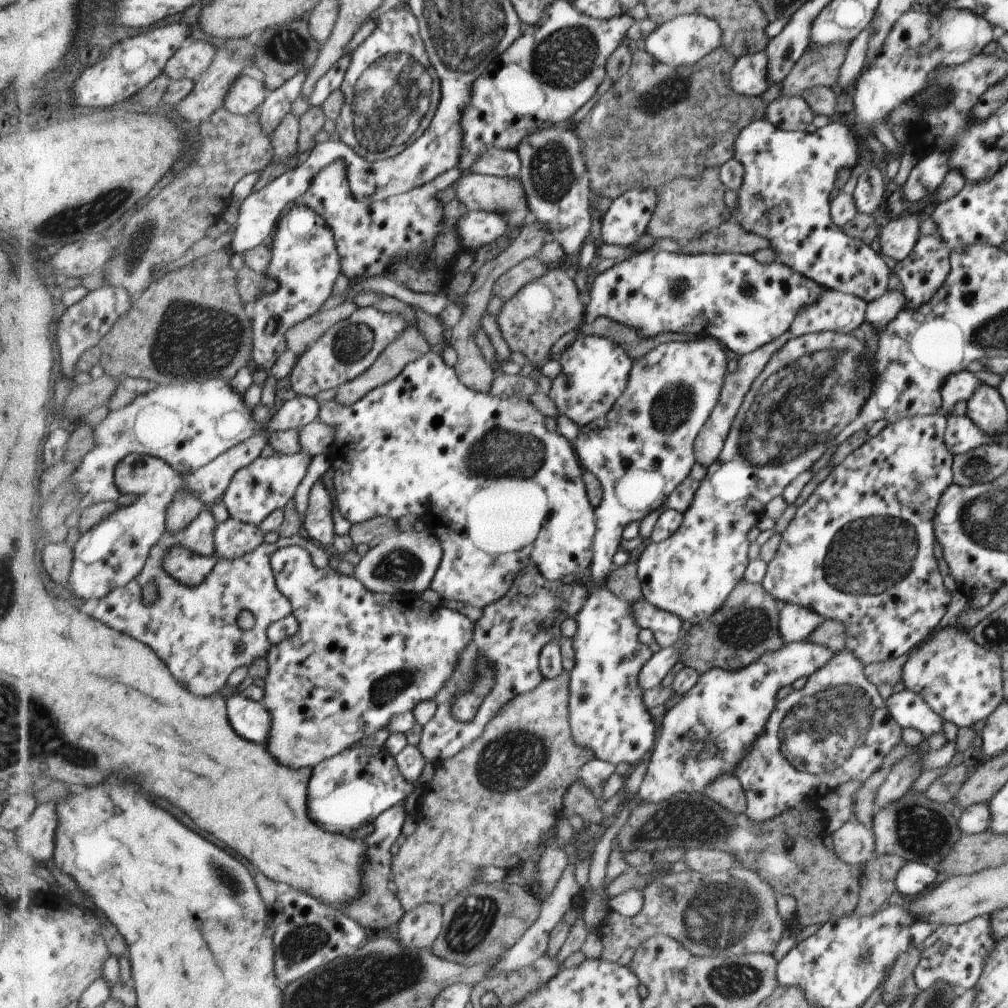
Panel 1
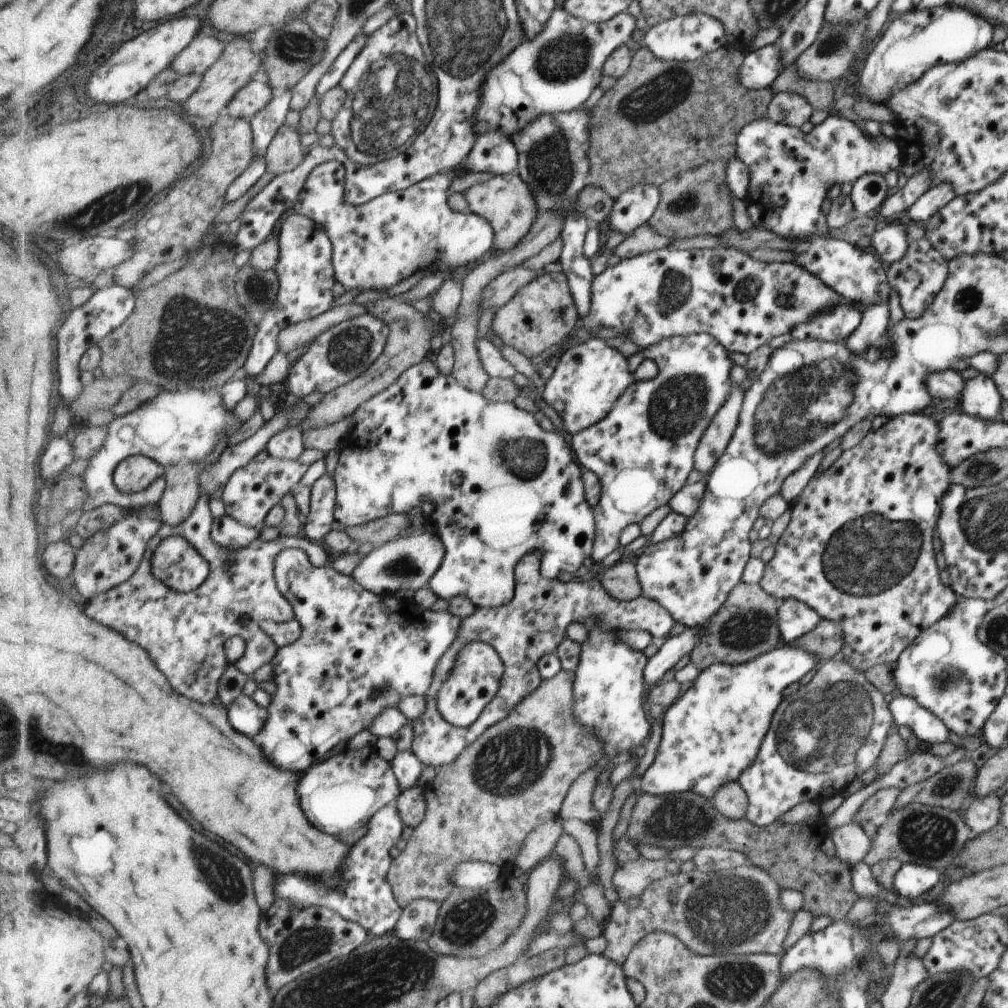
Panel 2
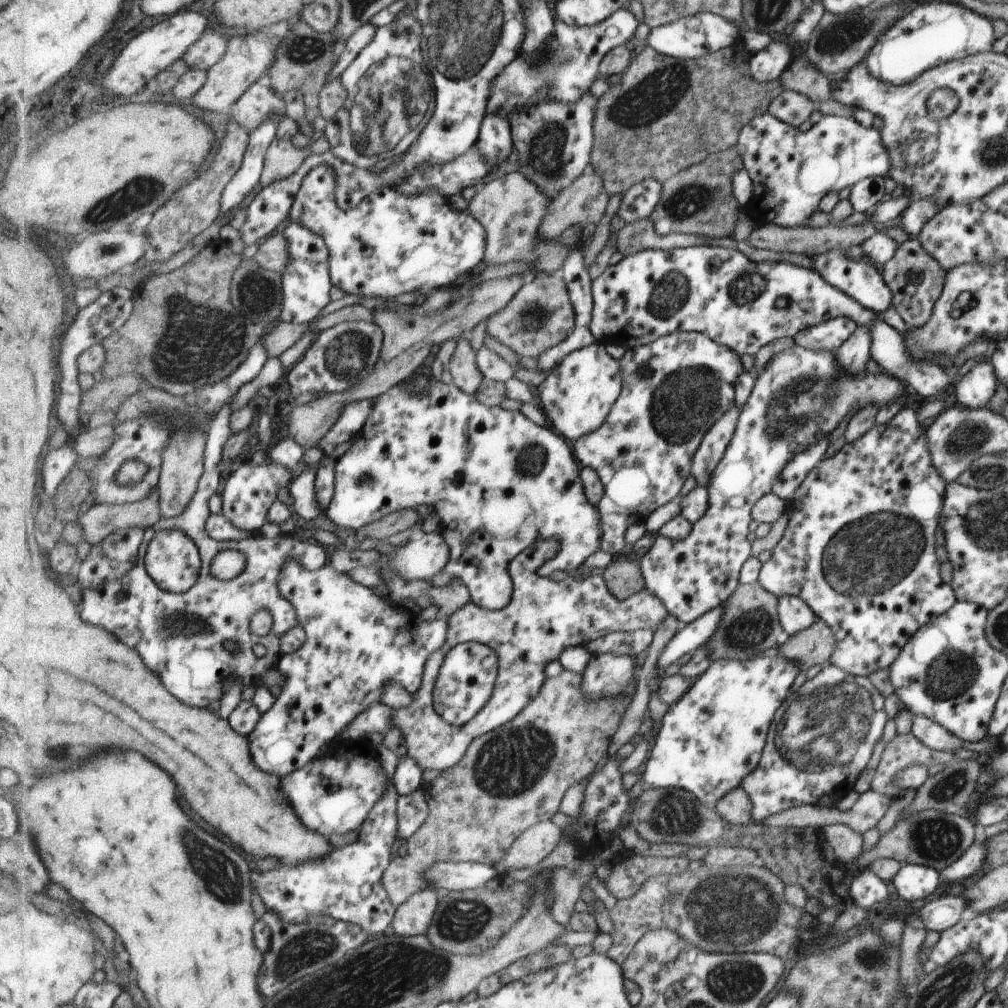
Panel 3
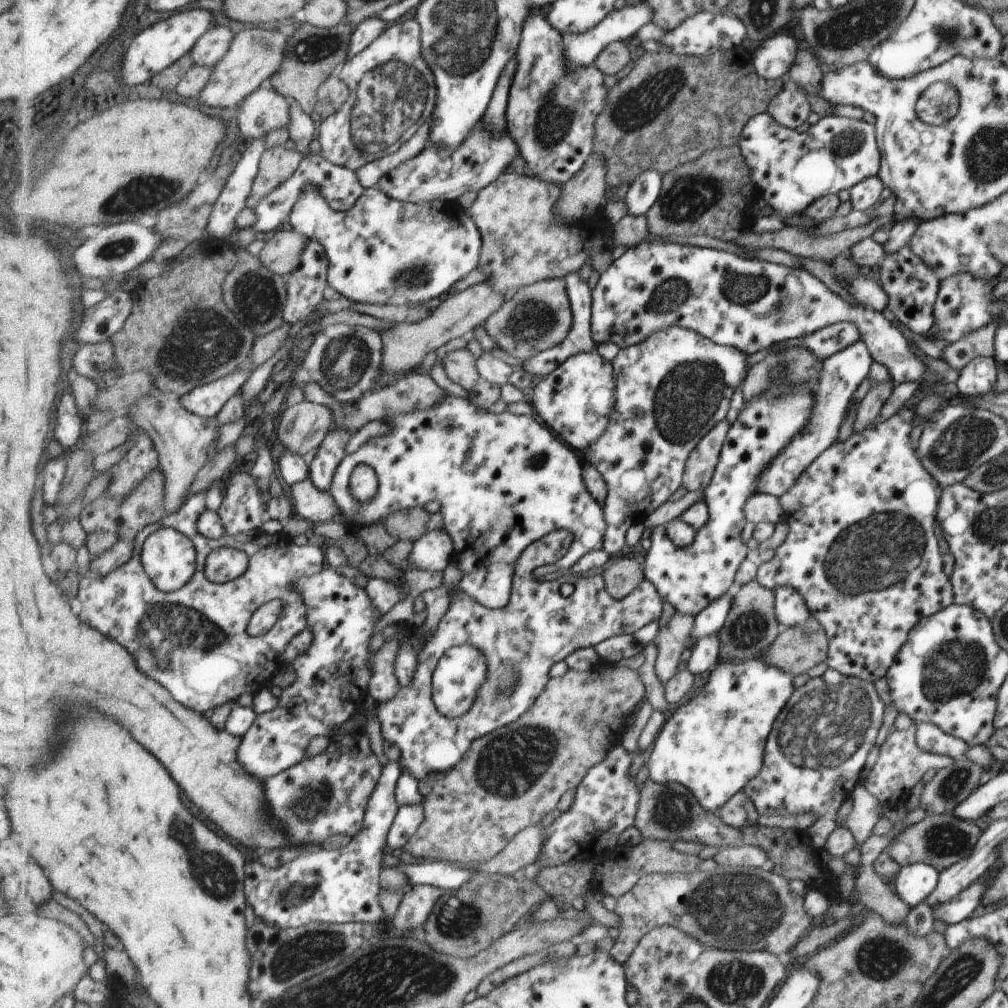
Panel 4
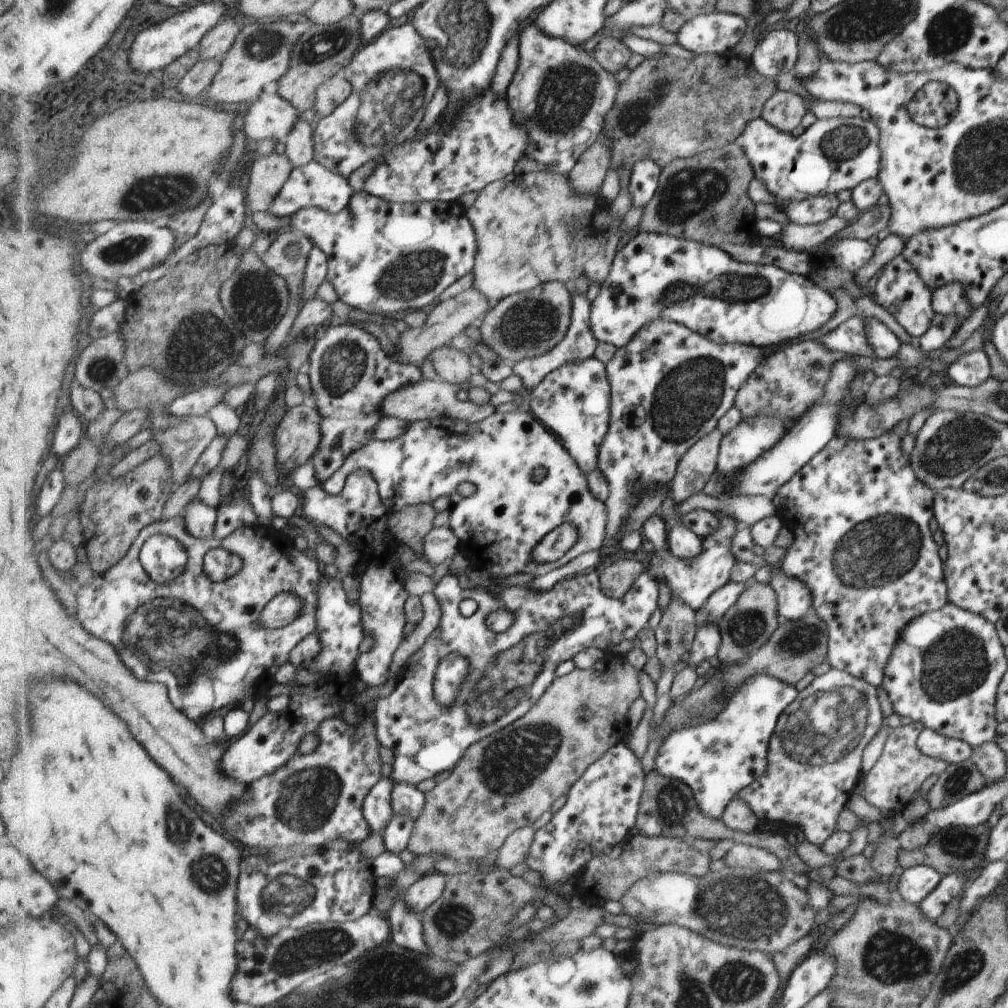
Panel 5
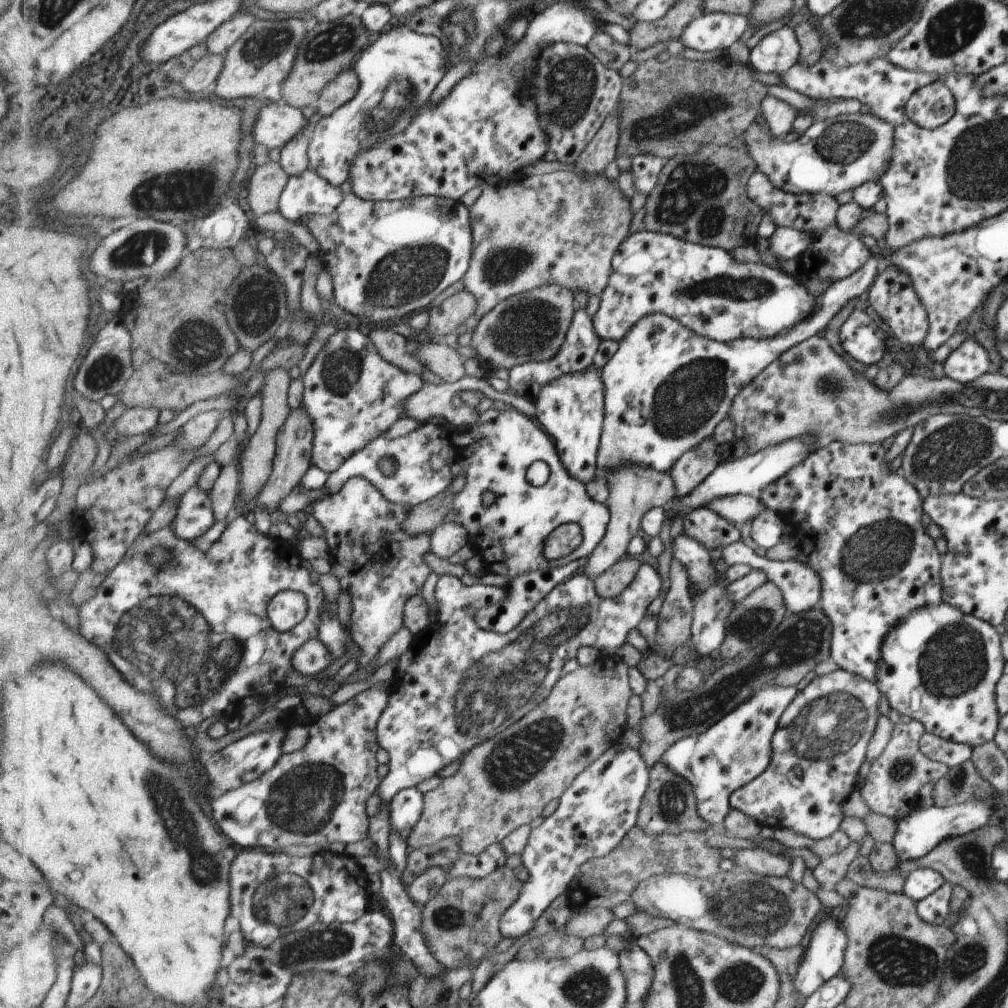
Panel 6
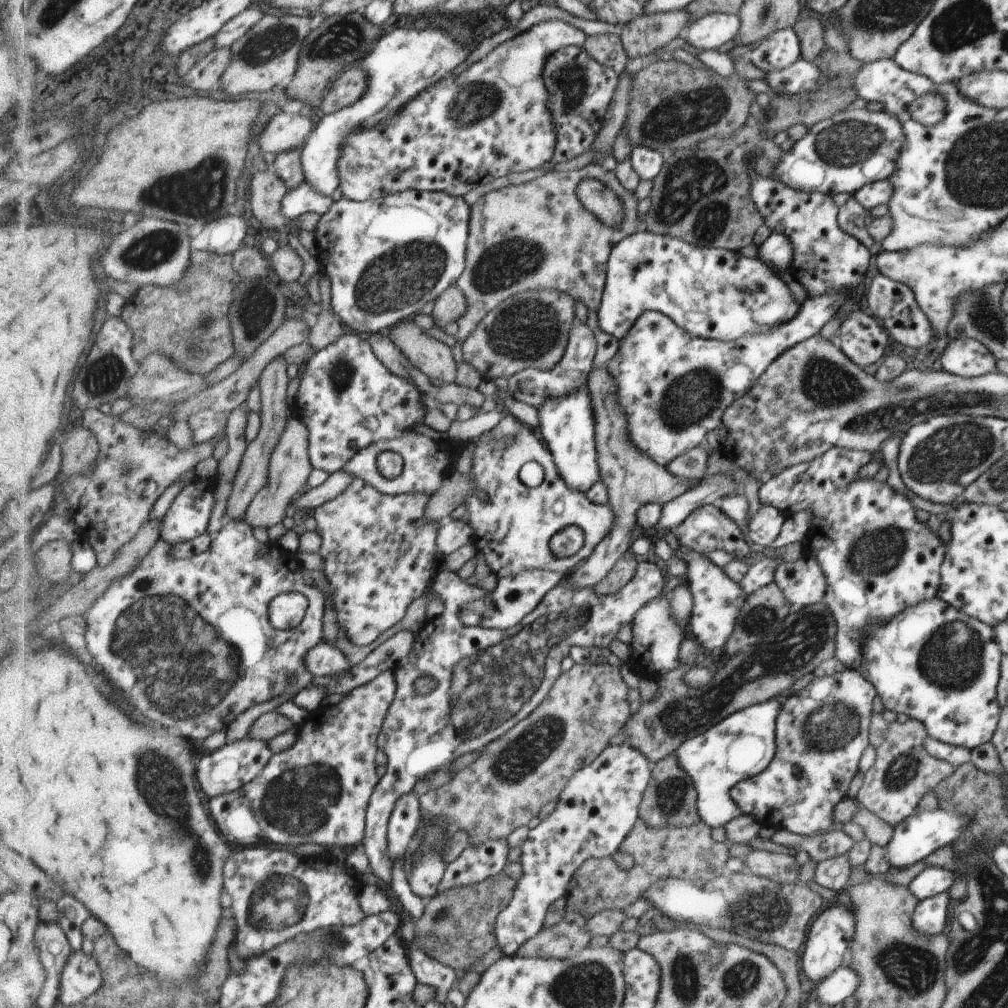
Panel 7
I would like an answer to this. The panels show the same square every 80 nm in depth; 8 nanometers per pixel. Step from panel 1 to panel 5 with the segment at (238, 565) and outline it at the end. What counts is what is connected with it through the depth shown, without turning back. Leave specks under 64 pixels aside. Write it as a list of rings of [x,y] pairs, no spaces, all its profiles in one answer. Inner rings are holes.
[[[182,514],[146,526],[118,565],[104,575],[97,575],[92,583],[81,586],[76,597],[75,617],[97,638],[107,638],[107,642],[119,646],[119,650],[123,650],[123,660],[129,668],[135,670],[135,674],[139,674],[139,678],[151,682],[163,680],[163,684],[169,688],[171,702],[175,702],[183,714],[191,714],[191,718],[203,720],[207,714],[223,714],[236,706],[240,708],[244,700],[257,700],[264,695],[265,690],[275,683],[273,676],[279,672],[279,668],[290,662],[291,651],[304,638],[318,630],[318,586],[326,574],[324,568],[325,565],[317,560],[315,553],[299,550],[292,538],[284,536],[273,527],[255,524],[239,529],[225,539],[200,539],[186,529],[185,514]],[[157,535],[176,538],[188,552],[185,570],[165,584],[155,582],[140,559],[146,540]],[[211,549],[228,550],[243,558],[245,566],[231,578],[215,582],[209,578],[204,567],[204,558]],[[287,591],[302,598],[304,603],[300,615],[285,628],[265,632],[262,612],[275,596]]]

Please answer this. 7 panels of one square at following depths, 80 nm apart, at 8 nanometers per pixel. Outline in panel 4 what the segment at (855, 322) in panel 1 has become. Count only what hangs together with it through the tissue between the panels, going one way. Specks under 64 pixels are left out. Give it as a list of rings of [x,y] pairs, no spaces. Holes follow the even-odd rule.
[[[839,321],[814,333],[806,334],[802,345],[818,358],[825,360],[832,354],[860,340],[857,327],[849,321]]]

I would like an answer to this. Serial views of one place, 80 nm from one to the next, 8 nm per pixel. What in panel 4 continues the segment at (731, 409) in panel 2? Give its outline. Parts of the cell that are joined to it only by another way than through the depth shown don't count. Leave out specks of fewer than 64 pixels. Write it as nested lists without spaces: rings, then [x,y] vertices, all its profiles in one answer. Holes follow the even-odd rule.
[[[724,419],[723,422],[718,422],[689,452],[685,459],[682,478],[682,487],[685,490],[703,492],[706,489],[729,427]]]

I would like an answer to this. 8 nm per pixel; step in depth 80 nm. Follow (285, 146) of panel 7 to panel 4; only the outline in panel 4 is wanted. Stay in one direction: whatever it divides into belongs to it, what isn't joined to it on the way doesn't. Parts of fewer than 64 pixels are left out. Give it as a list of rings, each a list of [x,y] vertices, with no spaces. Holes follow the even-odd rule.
[[[259,88],[239,106],[237,114],[238,131],[246,140],[264,139],[266,134],[289,128],[291,102],[281,92]]]

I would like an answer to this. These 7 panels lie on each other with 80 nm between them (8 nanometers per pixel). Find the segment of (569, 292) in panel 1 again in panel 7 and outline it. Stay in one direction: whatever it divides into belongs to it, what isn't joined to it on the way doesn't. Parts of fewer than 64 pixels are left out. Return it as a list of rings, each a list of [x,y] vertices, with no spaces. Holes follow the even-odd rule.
[[[551,289],[527,291],[508,298],[479,323],[463,344],[463,362],[474,366],[483,378],[496,382],[533,367],[555,368],[566,353],[570,332],[577,322],[575,303],[570,294]]]

